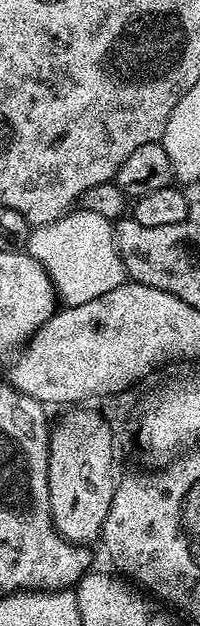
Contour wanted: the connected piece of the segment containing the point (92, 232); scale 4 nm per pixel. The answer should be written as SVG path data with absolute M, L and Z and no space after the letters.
M78 207L52 223L31 228L25 252L48 271L63 306L89 303L127 280L126 268L114 242L111 218L96 215L96 211Z

